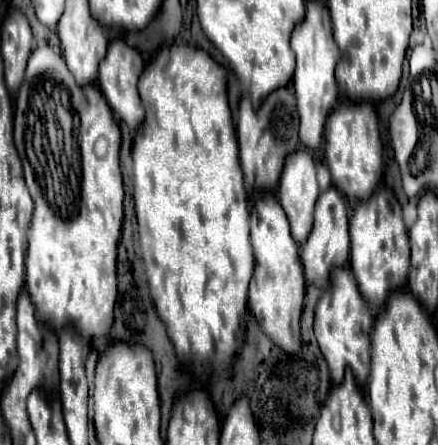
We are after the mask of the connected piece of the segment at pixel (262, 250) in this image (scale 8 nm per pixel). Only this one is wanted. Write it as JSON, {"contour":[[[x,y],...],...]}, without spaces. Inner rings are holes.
{"contour":[[[260,192],[252,206],[252,248],[254,248],[254,274],[250,280],[248,306],[262,330],[272,338],[276,346],[286,352],[300,350],[300,316],[302,302],[306,290],[306,278],[298,254],[298,246],[290,234],[290,226],[286,214],[278,202],[278,198],[270,192]]]}

